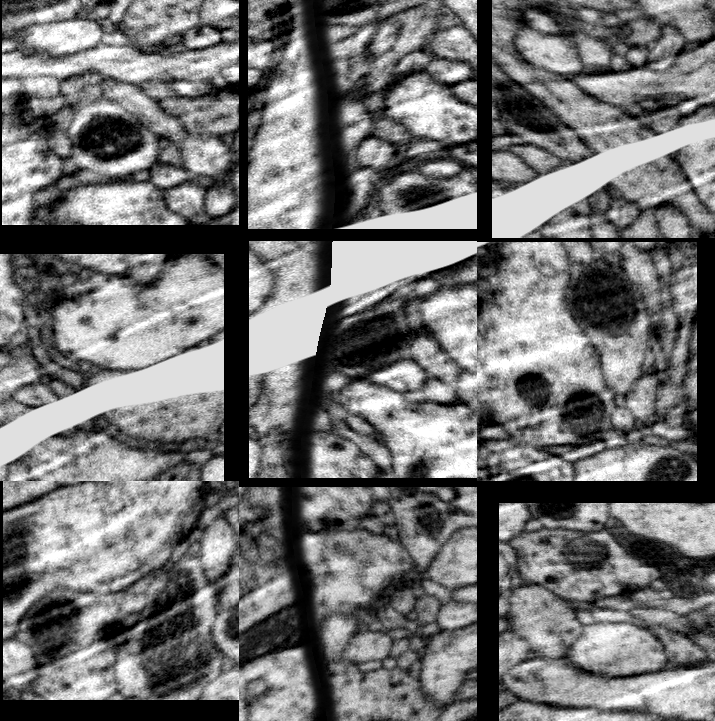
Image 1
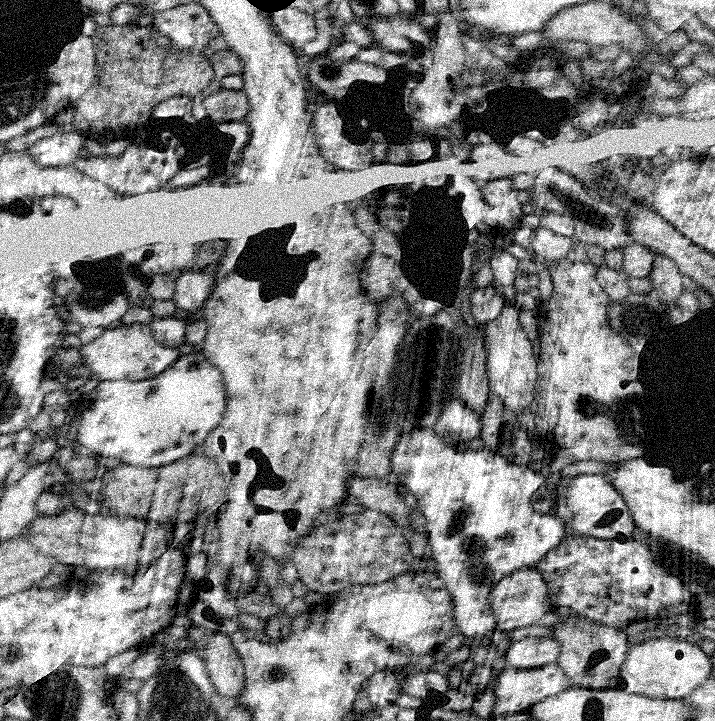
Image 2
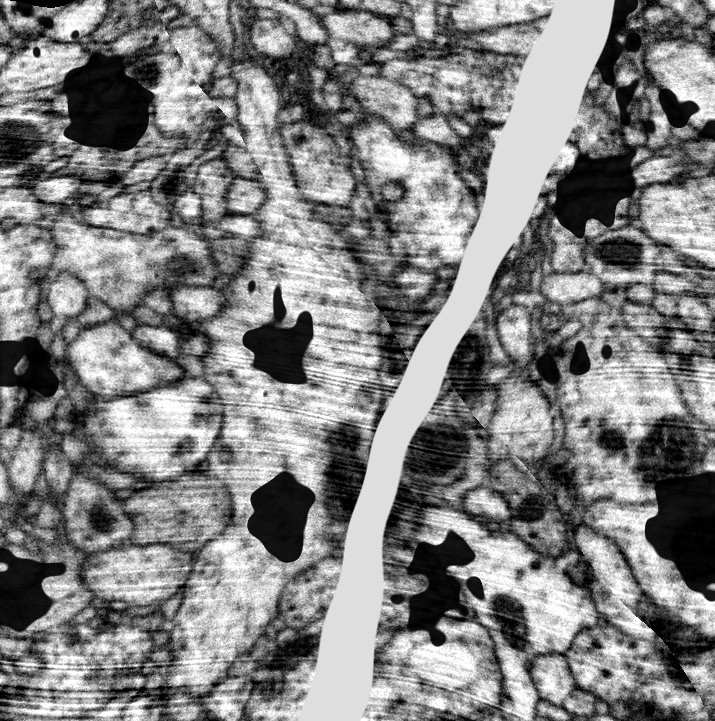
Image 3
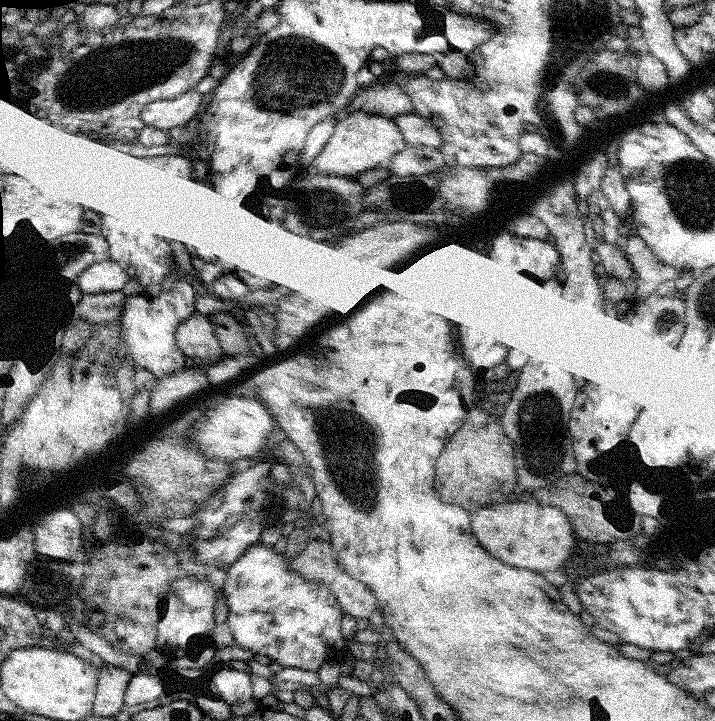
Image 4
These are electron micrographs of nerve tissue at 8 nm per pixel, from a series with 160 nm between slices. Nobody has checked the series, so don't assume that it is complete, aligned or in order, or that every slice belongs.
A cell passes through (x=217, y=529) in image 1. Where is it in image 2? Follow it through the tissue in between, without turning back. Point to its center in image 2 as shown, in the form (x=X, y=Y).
(x=223, y=663)

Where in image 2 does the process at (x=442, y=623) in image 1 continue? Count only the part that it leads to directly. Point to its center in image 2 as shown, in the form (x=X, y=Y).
(x=532, y=652)

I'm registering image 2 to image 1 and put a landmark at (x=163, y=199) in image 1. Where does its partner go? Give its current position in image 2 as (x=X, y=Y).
(x=145, y=336)

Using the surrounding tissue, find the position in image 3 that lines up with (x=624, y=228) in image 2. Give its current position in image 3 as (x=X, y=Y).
(x=628, y=247)

